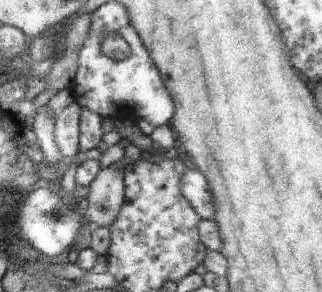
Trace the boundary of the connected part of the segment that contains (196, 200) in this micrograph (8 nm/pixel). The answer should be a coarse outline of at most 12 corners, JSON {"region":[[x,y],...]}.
{"region":[[190,167],[180,190],[198,216],[214,221],[212,190],[204,174]]}

